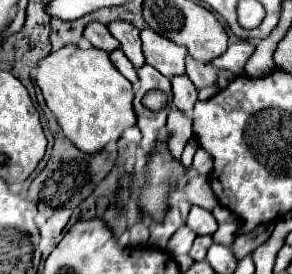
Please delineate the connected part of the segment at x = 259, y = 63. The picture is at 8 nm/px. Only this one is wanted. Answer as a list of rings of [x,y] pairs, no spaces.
[[[259,42],[255,54],[247,60],[243,72],[245,72],[249,78],[255,78],[255,76],[261,78],[261,76],[273,72],[273,70],[275,70],[275,64],[273,64],[273,60],[271,60],[273,50],[275,50],[275,42]]]

